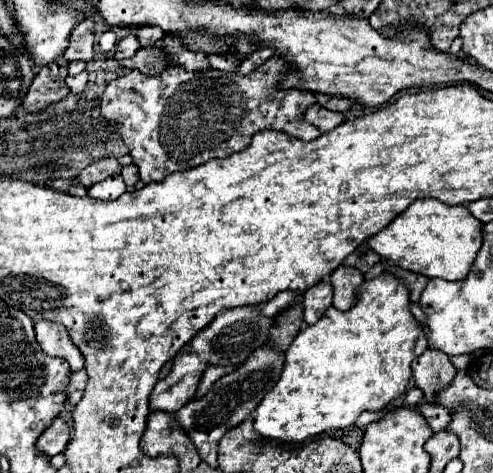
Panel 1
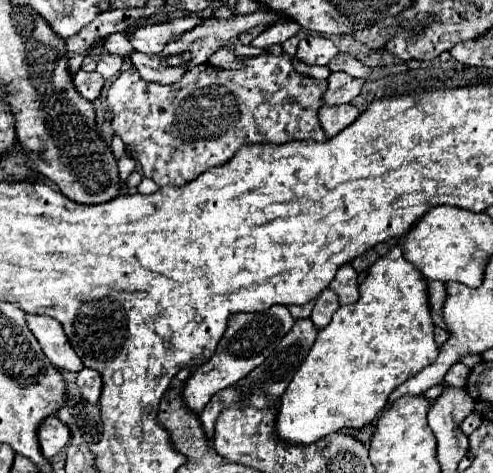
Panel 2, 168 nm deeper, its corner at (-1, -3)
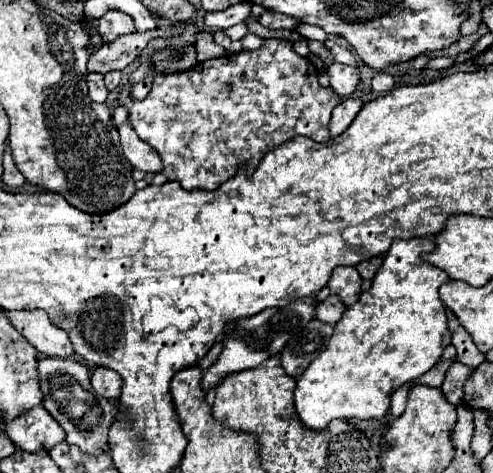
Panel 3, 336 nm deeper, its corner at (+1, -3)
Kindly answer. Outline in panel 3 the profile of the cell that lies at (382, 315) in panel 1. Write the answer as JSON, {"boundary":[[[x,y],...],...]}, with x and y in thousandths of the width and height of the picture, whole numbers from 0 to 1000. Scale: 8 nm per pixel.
{"boundary":[[[872,503],[799,507],[751,613],[698,655],[665,732],[609,791],[596,858],[625,909],[653,913],[686,884],[775,884],[791,863],[795,829],[811,812],[864,791],[897,757],[901,732],[913,727],[913,698],[888,609],[913,588],[901,571],[852,545],[856,533],[876,524]]]}

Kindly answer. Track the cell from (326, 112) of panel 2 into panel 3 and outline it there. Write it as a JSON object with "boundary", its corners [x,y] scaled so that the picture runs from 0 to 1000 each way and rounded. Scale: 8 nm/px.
{"boundary":[[[710,203],[706,211],[694,211],[677,237],[673,237],[673,254],[669,254],[669,283],[673,288],[690,288],[710,262],[714,254],[722,249],[722,241],[730,237],[734,228],[734,216],[718,203]]]}

